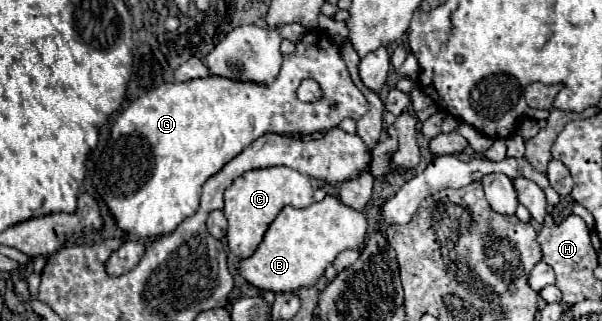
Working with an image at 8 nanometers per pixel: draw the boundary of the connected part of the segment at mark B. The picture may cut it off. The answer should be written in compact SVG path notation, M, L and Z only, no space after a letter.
M327 195L323 201L305 209L287 205L269 225L257 251L241 261L241 275L257 289L273 293L313 287L341 251L359 249L363 245L365 233L365 213L341 203L335 195Z

